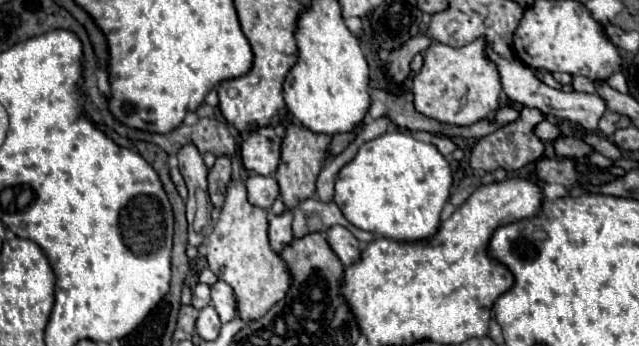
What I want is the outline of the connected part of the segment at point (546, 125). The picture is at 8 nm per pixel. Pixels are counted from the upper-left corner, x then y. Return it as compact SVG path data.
M541 122L541 124L535 128L535 134L537 134L541 140L545 140L545 142L555 142L555 140L561 136L559 128L557 128L555 124L551 124L551 122Z

